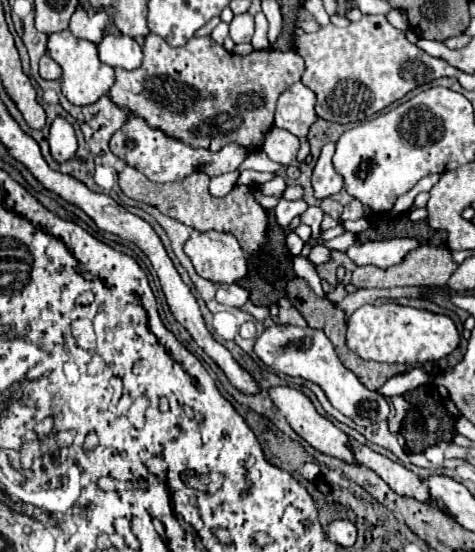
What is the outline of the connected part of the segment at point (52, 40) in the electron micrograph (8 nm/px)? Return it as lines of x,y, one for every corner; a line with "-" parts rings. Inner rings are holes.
58,31
48,37
48,55
60,65
62,69
62,93
74,105
90,105
98,97
106,95
108,89
114,85
114,69
98,59
98,51
94,43
86,39
74,37
70,31

